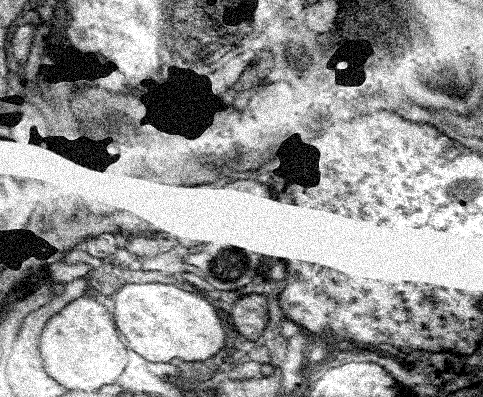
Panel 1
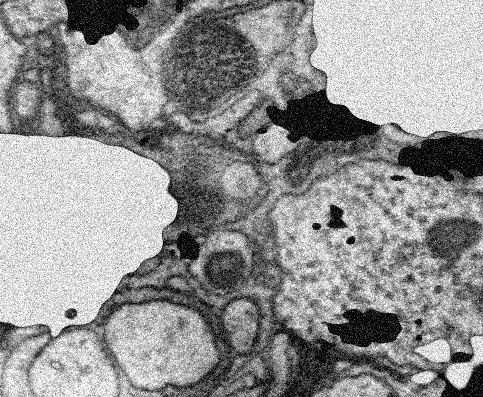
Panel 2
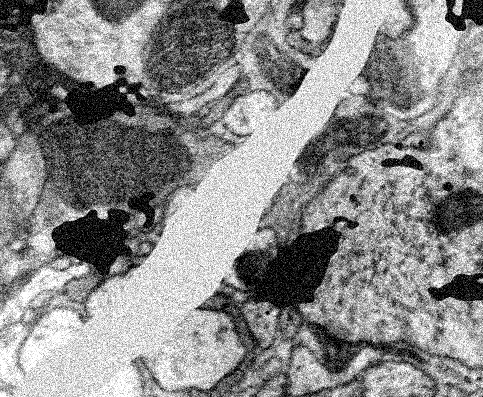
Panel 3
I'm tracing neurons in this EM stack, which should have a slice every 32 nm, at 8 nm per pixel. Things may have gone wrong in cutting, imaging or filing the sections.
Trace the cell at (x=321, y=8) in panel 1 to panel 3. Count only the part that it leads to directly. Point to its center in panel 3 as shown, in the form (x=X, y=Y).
(x=318, y=14)

